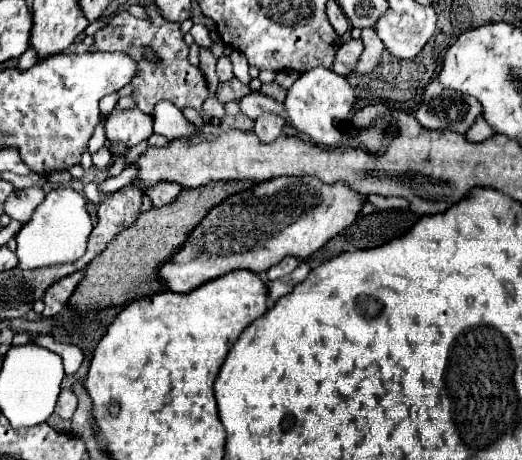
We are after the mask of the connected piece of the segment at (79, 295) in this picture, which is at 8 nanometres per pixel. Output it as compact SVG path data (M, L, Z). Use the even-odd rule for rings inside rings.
M218 181L210 183L198 189L182 189L180 197L172 201L172 205L164 205L160 209L150 209L140 213L136 219L136 225L130 225L122 233L114 237L112 243L96 257L84 271L84 279L78 283L76 291L70 297L70 305L82 311L90 309L102 309L106 305L126 305L130 301L136 301L146 295L154 295L158 291L158 269L164 261L170 259L170 255L180 249L186 241L186 235L190 229L194 229L200 219L224 197L238 193L242 189L248 189L254 185L252 181Z

